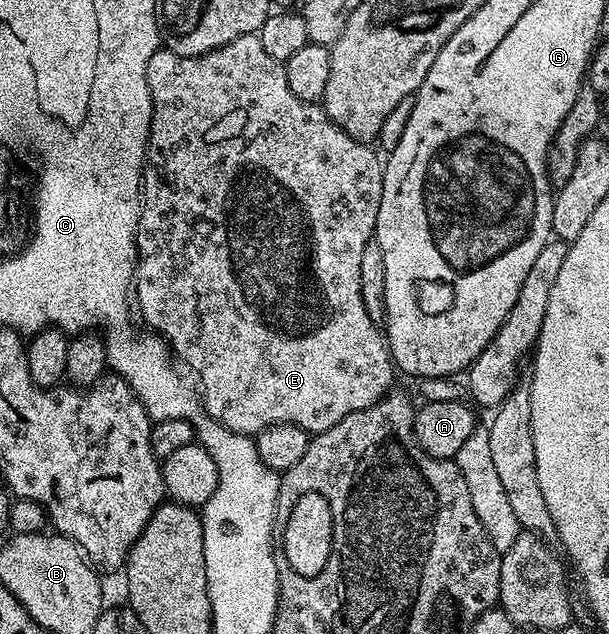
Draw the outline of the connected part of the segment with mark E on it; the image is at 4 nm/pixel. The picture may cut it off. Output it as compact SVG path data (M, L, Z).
M255 34L238 36L225 46L199 55L178 50L170 52L167 46L160 47L149 58L147 81L151 95L151 125L143 159L133 296L138 311L139 308L143 311L151 327L148 329L162 336L172 353L199 375L204 392L201 403L207 414L236 430L258 430L269 424L286 422L314 434L329 430L329 426L341 422L341 418L376 404L392 391L394 384L391 383L397 377L386 335L369 310L365 310L361 298L361 254L365 254L365 246L372 243L377 210L381 206L385 164L380 153L370 143L354 140L328 120L319 104L297 98L297 94L289 90L286 67L266 53Z

